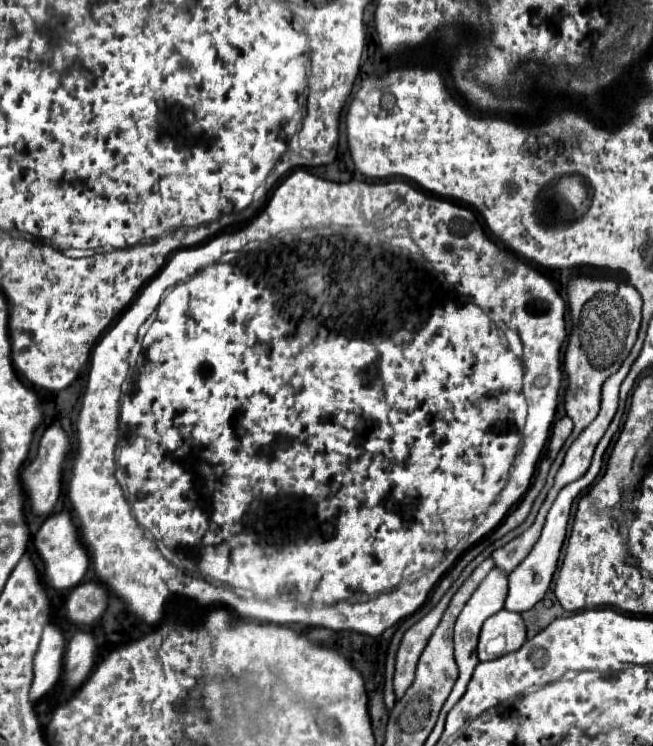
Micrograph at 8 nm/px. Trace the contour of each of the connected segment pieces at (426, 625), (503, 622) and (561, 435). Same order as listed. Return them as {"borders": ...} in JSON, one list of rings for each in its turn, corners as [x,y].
{"borders":[[[[454,589],[448,591],[448,595],[444,595],[440,599],[440,603],[426,615],[422,617],[416,625],[412,625],[400,643],[398,655],[396,655],[396,675],[394,675],[394,691],[396,697],[400,699],[404,695],[404,691],[410,687],[412,679],[414,679],[414,671],[416,671],[416,663],[424,651],[424,647],[428,645],[430,635],[434,633],[434,629],[438,627],[448,603],[450,603],[450,595],[454,593]]],[[[506,609],[488,617],[480,631],[478,659],[490,661],[516,651],[526,641],[526,627],[520,613],[510,613]]],[[[562,417],[560,421],[556,421],[556,423],[554,423],[554,427],[552,427],[552,437],[550,437],[548,449],[546,449],[544,457],[542,457],[540,469],[548,469],[548,467],[550,467],[552,459],[554,459],[554,457],[556,457],[556,453],[562,449],[564,441],[568,439],[568,435],[570,435],[570,433],[572,433],[572,421],[570,421],[570,417]]]]}

